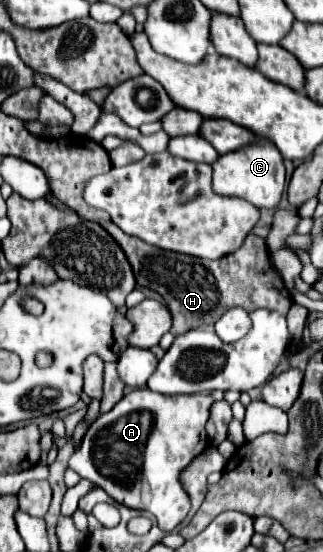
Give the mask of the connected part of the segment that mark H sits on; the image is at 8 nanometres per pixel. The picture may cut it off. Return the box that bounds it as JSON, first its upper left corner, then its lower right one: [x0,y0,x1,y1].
[100,220,294,334]

